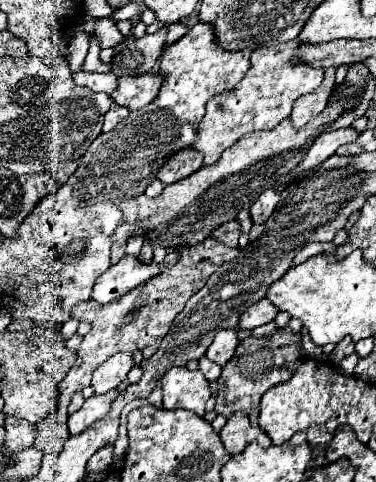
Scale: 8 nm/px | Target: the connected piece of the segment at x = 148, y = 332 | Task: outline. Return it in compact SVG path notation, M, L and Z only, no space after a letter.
M206 238L202 244L198 246L190 246L190 248L178 248L180 262L170 268L164 270L160 276L148 280L146 284L130 290L128 294L124 294L122 298L100 306L96 312L98 316L92 320L92 330L82 338L82 344L78 348L78 358L74 362L74 366L70 368L70 372L66 374L66 378L60 384L60 406L56 412L52 412L50 416L46 416L40 424L36 424L38 428L38 436L34 440L34 448L42 450L44 454L58 454L62 452L64 442L70 438L68 426L66 426L66 418L68 418L68 404L74 392L84 390L86 386L90 386L90 378L92 372L106 362L110 356L114 356L116 352L136 352L140 350L144 358L150 358L162 338L166 336L166 332L170 330L174 318L178 316L178 312L182 312L182 308L186 306L188 298L192 294L196 294L200 288L204 288L206 280L224 264L230 262L238 256L240 250L228 250L226 245L220 241Z

